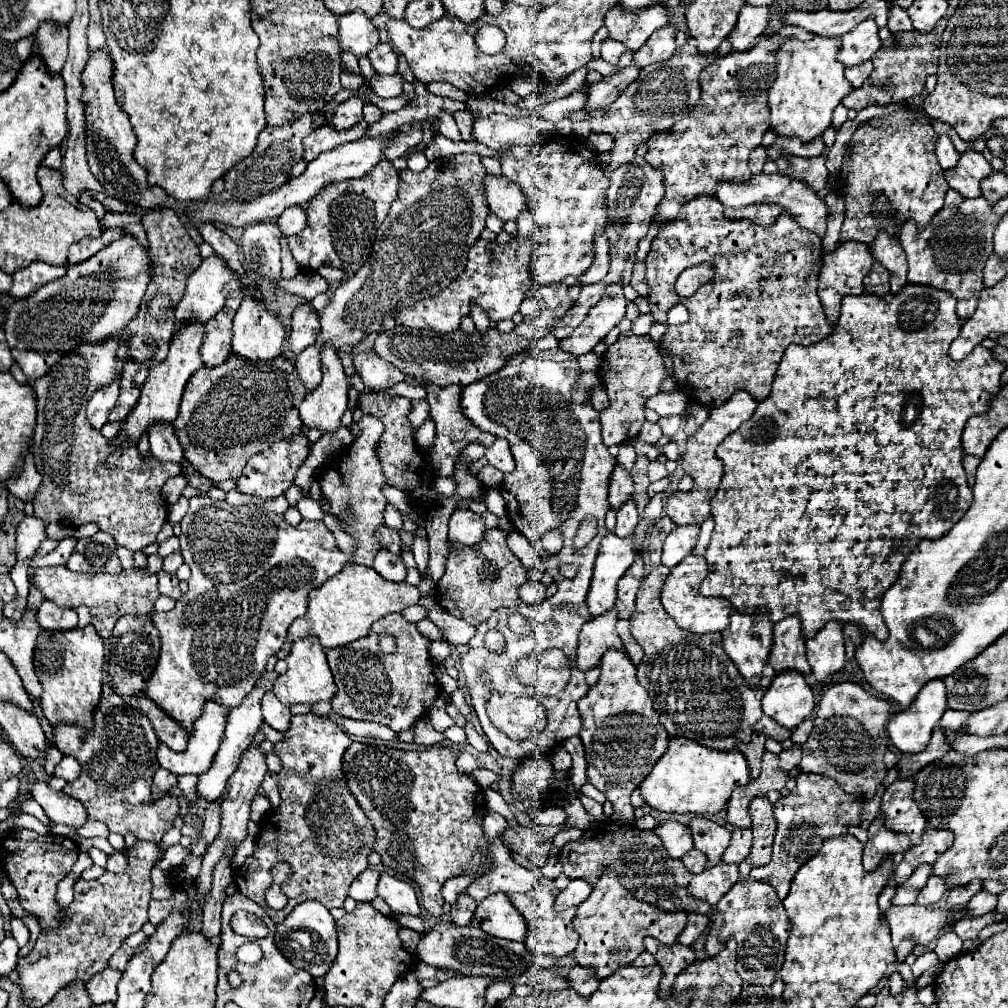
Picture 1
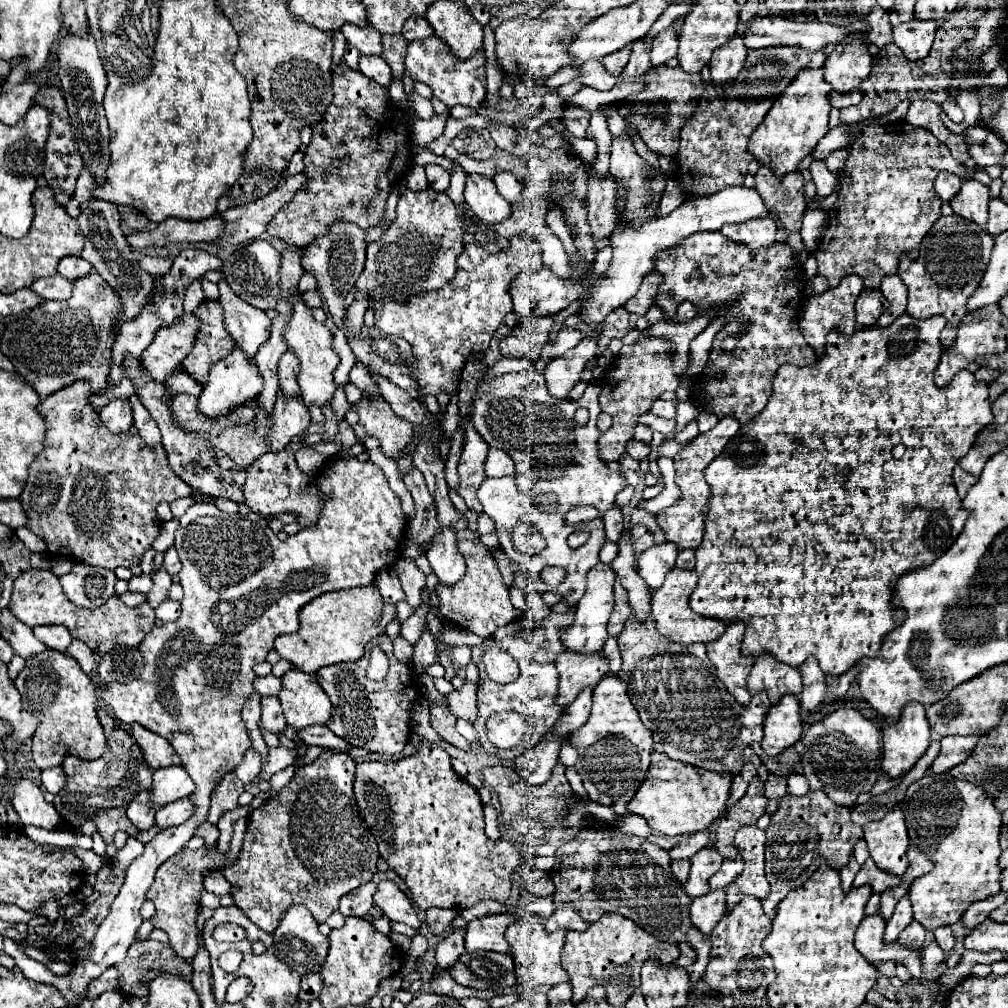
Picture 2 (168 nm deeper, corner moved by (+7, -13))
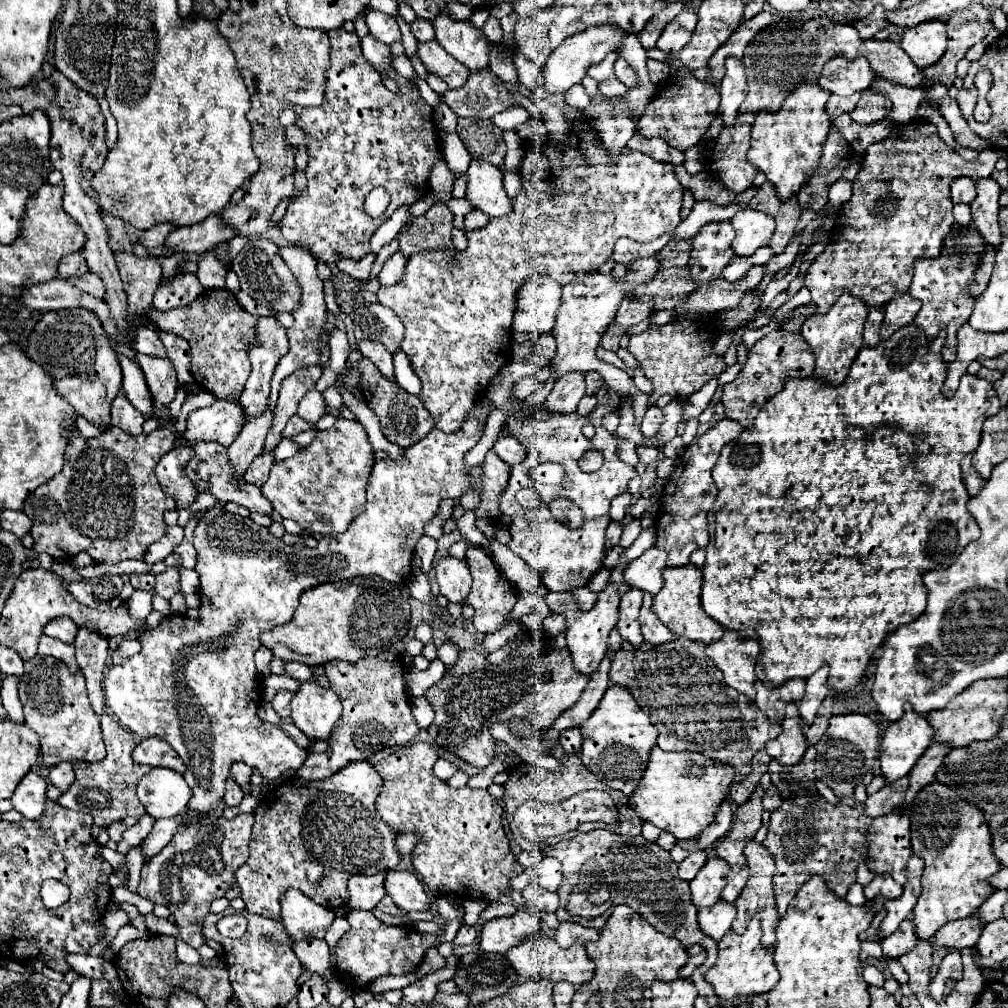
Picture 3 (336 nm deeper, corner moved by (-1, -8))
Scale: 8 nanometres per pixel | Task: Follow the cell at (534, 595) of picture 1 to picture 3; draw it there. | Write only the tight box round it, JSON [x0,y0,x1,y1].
[546,584,620,676]

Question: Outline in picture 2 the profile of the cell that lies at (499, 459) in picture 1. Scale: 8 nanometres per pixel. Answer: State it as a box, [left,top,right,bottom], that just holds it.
[484,447,514,477]

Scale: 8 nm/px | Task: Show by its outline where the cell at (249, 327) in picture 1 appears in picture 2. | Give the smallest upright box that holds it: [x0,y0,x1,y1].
[198,347,264,417]

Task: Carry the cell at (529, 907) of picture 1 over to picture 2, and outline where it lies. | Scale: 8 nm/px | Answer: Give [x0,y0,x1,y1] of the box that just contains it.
[506,915,568,985]

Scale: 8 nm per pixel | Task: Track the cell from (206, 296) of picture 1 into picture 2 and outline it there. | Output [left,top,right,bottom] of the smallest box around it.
[142,313,200,383]

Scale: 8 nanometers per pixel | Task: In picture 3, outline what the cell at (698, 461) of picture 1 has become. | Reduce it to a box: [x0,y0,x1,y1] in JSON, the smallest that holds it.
[656,420,742,566]

